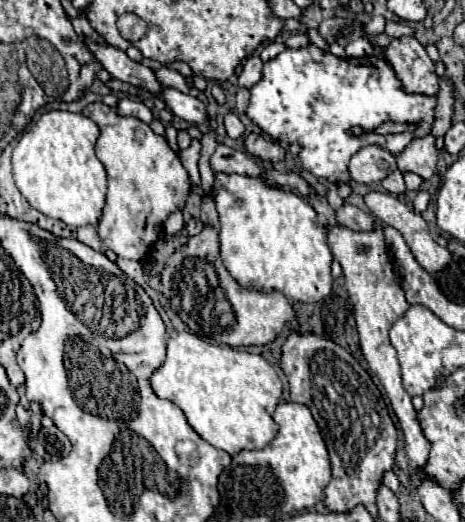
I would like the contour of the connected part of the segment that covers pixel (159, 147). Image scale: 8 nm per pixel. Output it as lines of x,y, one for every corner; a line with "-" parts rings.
103,102
87,104
83,114
101,130
95,154
109,174
107,208
103,208
97,226
99,236
119,258
143,260
163,232
165,220
181,210
181,180
189,180
189,174
165,136
157,136
149,124
137,118
119,116
115,108
105,106

